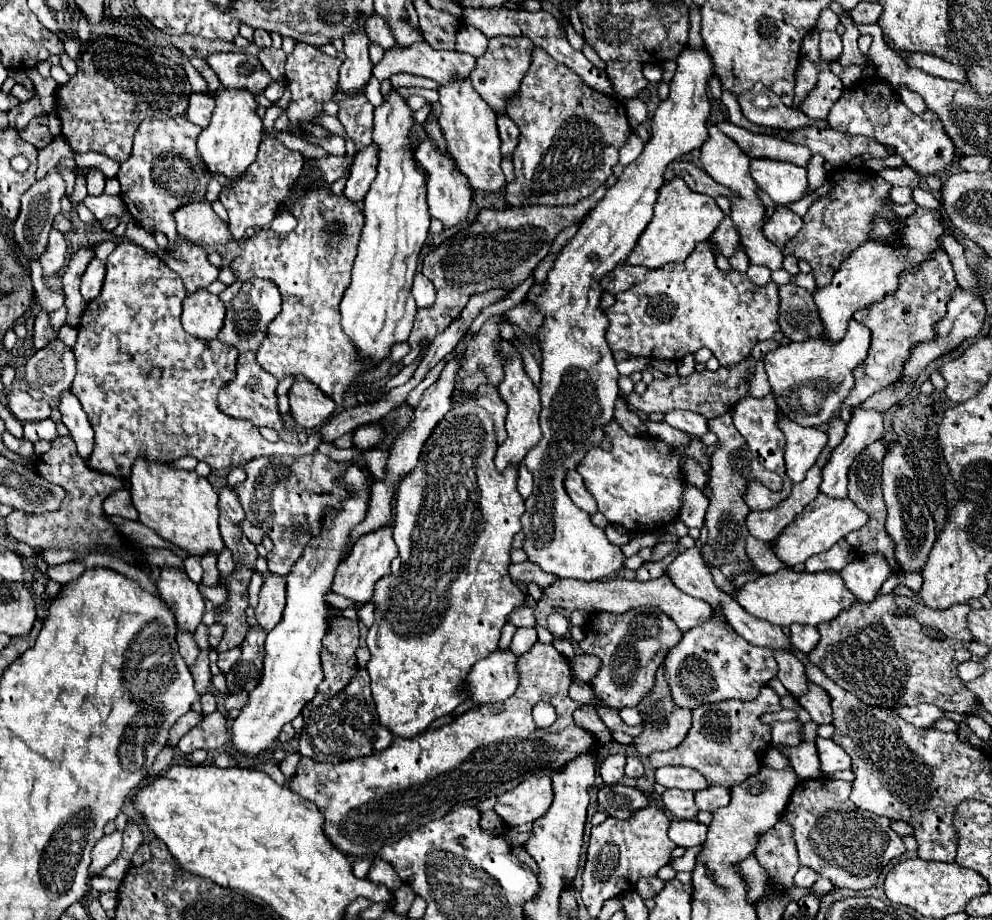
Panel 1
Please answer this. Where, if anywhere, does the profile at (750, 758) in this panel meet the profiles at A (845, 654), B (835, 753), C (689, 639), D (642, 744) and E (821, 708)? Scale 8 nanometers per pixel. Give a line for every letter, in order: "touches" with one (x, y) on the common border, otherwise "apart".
A: apart
B: apart
C: touches (723, 700)
D: touches (680, 742)
E: apart

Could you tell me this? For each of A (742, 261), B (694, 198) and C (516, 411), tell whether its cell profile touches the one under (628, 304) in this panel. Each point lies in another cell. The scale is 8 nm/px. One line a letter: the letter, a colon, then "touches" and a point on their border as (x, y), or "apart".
A: touches (738, 270)
B: touches (681, 261)
C: apart

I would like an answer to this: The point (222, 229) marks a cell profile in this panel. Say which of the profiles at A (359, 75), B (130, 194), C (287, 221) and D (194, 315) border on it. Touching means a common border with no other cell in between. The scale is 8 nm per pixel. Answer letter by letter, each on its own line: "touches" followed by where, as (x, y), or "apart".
A: apart
B: touches (189, 203)
C: apart
D: apart

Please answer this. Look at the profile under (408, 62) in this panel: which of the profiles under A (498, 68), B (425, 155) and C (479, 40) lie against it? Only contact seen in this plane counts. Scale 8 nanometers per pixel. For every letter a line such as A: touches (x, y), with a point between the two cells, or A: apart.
A: touches (473, 68)
B: apart
C: touches (466, 53)

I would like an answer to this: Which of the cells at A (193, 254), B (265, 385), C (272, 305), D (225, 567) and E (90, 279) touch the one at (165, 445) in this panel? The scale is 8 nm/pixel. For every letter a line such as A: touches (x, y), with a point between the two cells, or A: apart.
A: touches (177, 274)
B: touches (223, 389)
C: touches (228, 344)
D: apart
E: touches (102, 285)

